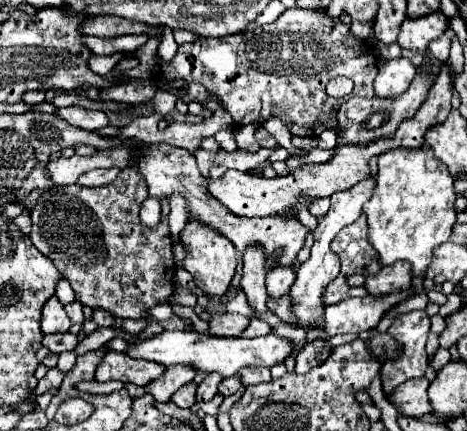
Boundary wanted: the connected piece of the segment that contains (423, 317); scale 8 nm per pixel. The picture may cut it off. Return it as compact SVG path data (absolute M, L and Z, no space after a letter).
M425 311L401 313L391 323L389 335L395 341L399 341L401 355L389 359L381 371L383 391L387 397L397 385L425 375L429 361L425 353L427 333L429 333L429 315Z

